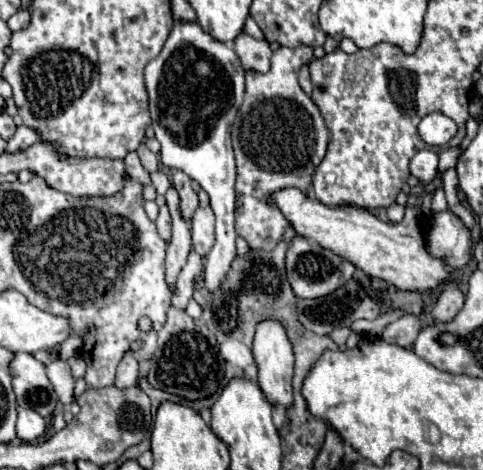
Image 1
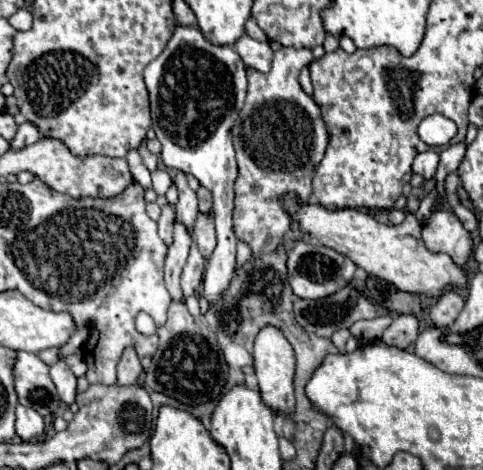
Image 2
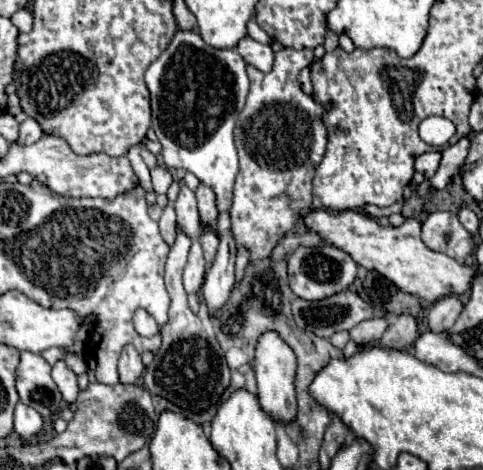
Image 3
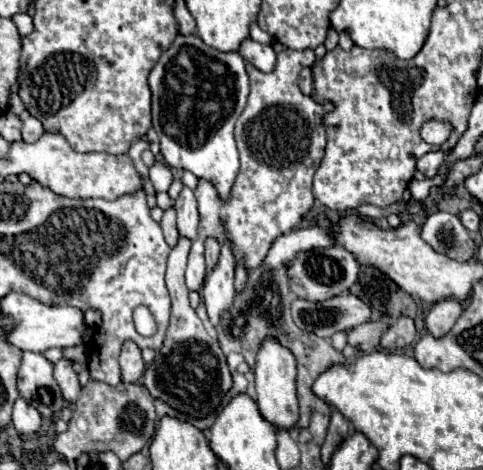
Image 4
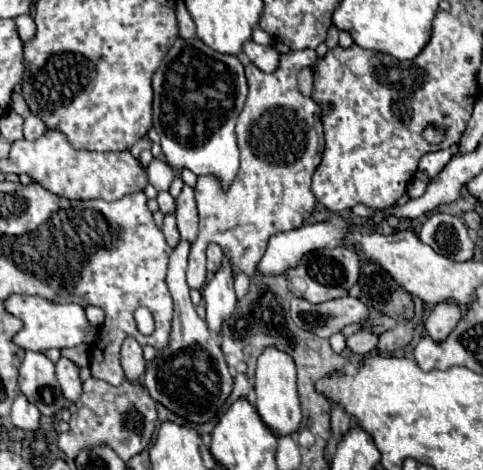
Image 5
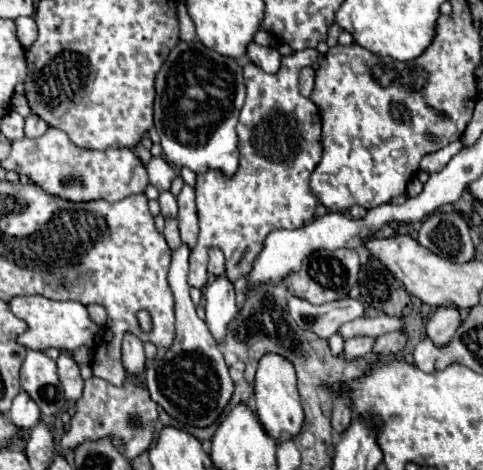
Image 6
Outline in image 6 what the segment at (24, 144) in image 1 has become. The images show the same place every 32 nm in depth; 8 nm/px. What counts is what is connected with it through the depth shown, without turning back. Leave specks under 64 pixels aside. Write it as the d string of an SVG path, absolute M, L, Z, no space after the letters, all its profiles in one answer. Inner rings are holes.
M30 114L30 116L26 118L26 126L24 126L26 138L38 138L38 136L42 136L46 130L48 130L48 124L44 124L44 120L40 120L40 116Z

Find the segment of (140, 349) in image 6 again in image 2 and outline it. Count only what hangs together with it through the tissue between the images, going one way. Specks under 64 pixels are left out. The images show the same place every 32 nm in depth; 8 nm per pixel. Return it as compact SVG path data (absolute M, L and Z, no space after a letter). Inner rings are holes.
M126 348L122 358L120 358L120 364L118 364L118 386L132 386L138 382L142 374L142 366L140 366L140 360L136 358L136 352L134 348Z

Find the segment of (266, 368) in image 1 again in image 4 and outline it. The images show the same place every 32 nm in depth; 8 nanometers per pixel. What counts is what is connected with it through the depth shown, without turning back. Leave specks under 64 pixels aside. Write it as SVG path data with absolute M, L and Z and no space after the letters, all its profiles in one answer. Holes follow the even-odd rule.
M266 336L258 348L256 356L256 402L266 420L276 428L292 428L298 422L298 398L296 398L296 358L294 354L280 344L278 338Z

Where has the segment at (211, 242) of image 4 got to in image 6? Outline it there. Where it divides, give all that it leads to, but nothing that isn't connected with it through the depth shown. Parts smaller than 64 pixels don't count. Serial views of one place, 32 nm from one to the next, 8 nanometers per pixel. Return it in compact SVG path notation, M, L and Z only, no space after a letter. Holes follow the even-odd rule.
M210 248L208 256L210 256L210 260L208 260L208 272L214 274L214 276L222 274L224 272L224 254L220 252L220 248Z

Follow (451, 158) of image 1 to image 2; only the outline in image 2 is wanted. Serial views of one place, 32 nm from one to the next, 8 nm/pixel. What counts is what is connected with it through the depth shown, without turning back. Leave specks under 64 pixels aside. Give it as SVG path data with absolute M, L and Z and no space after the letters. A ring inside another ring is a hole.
M464 144L448 146L448 148L442 150L440 164L438 164L438 170L436 170L436 176L434 176L434 180L438 182L436 184L436 190L444 190L444 178L446 178L446 174L456 172L456 168L458 168L464 152L466 152L466 146Z

